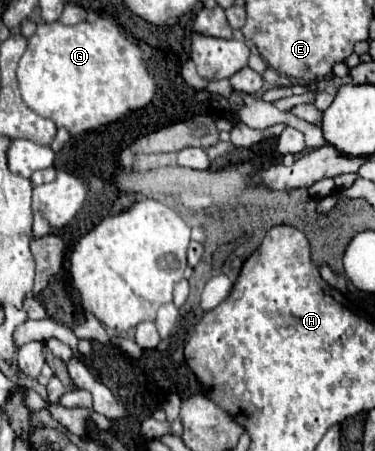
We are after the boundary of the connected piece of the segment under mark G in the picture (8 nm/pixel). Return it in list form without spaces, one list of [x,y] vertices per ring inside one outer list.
[[[96,19],[94,23],[78,23],[66,27],[62,23],[40,25],[28,39],[28,49],[18,65],[18,85],[26,105],[42,117],[52,119],[58,127],[66,127],[72,135],[98,129],[120,119],[128,111],[146,107],[156,91],[154,79],[142,63],[140,47],[130,41],[114,19]]]

